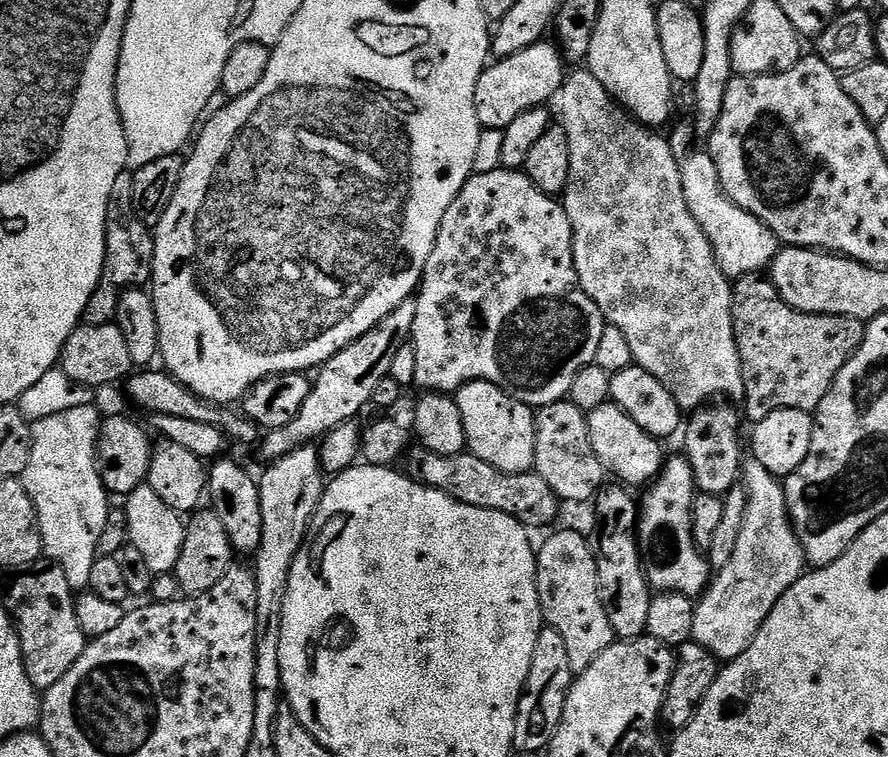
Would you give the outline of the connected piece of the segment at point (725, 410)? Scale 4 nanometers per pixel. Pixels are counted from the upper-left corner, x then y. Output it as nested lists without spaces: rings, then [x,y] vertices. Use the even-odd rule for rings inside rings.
[[[712,402],[703,408],[695,409],[687,417],[682,428],[684,449],[682,455],[690,462],[694,482],[700,492],[714,494],[723,498],[735,484],[742,480],[742,455],[740,456],[740,420],[739,411],[731,408],[728,402]]]

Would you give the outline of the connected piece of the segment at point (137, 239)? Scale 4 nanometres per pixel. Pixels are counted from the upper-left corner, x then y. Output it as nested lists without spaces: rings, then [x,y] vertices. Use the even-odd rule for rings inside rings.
[[[125,170],[118,174],[118,182],[114,182],[112,198],[108,202],[106,218],[106,250],[104,251],[104,269],[100,284],[94,290],[90,302],[84,311],[83,323],[102,326],[110,324],[116,318],[116,303],[126,288],[139,288],[147,285],[152,278],[154,266],[153,229],[147,228],[132,209],[132,172]]]

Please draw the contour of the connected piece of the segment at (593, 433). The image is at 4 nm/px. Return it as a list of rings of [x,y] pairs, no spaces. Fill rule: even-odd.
[[[611,402],[598,406],[598,410],[587,413],[590,426],[590,442],[594,446],[594,454],[602,462],[605,473],[609,477],[617,476],[617,481],[625,485],[644,484],[651,485],[652,481],[660,475],[664,467],[666,452],[663,452],[661,441],[646,434],[642,426],[637,426],[634,418],[630,418],[618,405]]]

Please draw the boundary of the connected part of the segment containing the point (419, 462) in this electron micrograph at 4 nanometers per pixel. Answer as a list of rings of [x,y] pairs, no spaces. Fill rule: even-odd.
[[[416,446],[407,453],[407,460],[406,472],[413,480],[420,481],[428,488],[445,492],[458,502],[510,514],[510,518],[514,518],[529,530],[544,528],[560,516],[561,500],[554,494],[554,490],[550,490],[550,486],[546,486],[546,482],[542,482],[542,478],[536,475],[535,471],[506,474],[482,462],[467,450],[461,456],[443,456]]]

